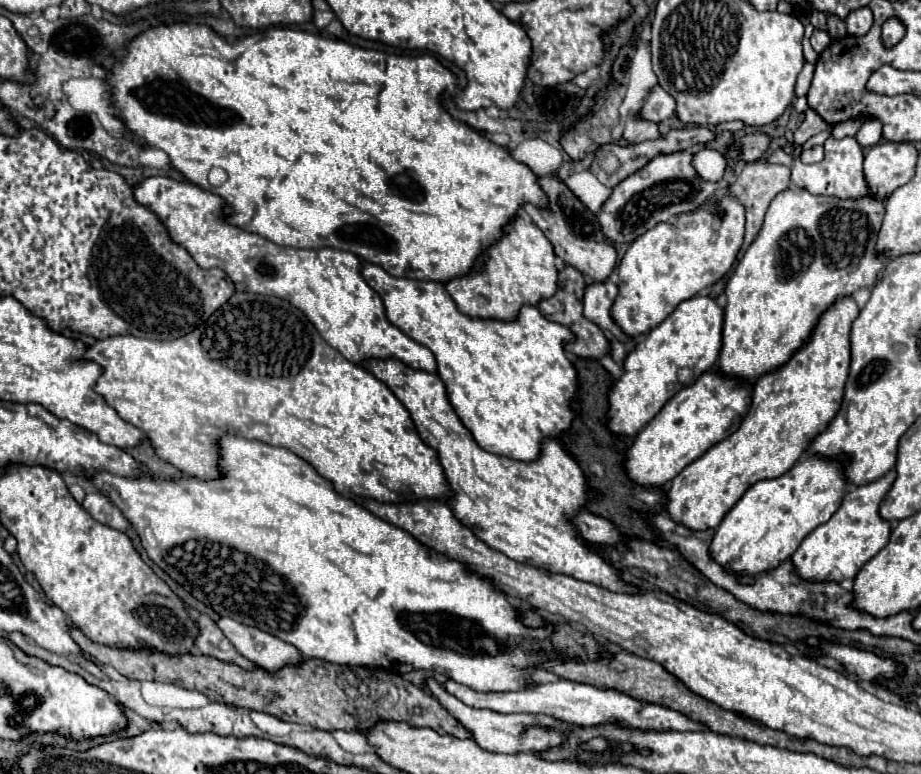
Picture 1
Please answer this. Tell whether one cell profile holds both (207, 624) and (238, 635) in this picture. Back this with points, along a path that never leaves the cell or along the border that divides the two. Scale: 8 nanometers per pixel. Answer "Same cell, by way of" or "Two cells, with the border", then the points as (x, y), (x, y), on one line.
Two cells, with the border (217, 622), (217, 625), (225, 634), (225, 637), (235, 646), (235, 649), (243, 657), (250, 659), (258, 666)

